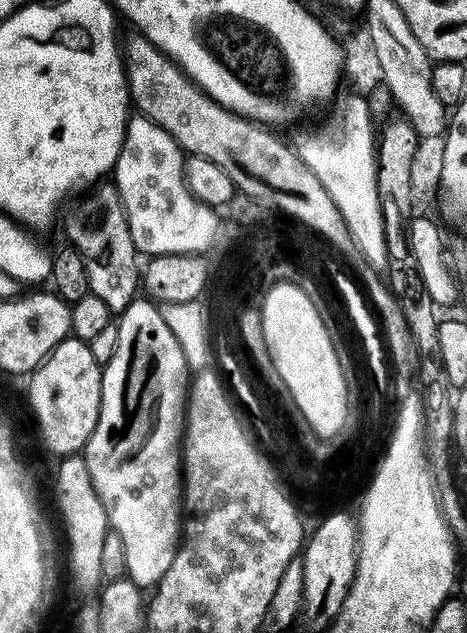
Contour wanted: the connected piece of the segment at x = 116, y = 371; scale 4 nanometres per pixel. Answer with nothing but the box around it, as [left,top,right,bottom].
[82,299,190,586]

